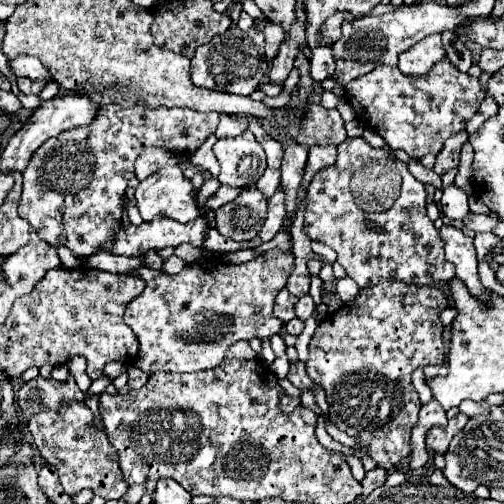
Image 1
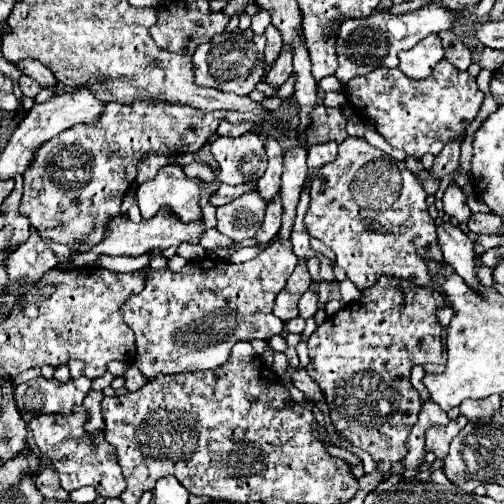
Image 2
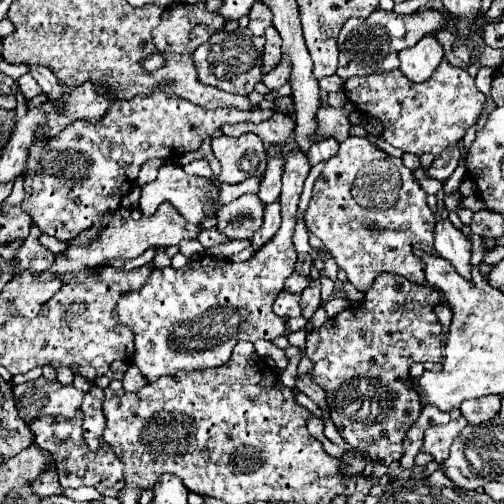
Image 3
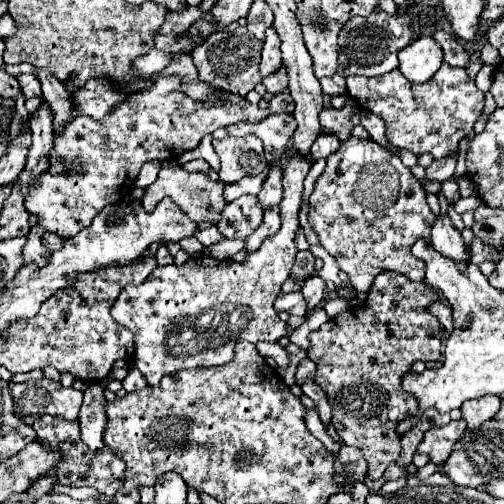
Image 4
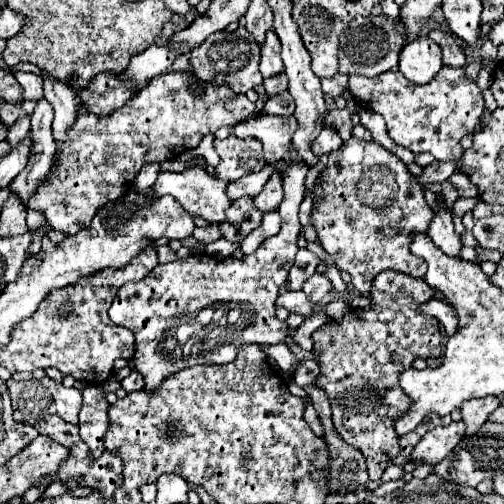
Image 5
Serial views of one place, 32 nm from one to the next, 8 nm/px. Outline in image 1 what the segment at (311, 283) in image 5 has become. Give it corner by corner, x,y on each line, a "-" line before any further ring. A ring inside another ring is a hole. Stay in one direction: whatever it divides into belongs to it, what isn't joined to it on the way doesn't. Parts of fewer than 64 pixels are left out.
302,296
296,304
296,318
300,318
302,322
306,318
310,318
314,312
314,302
312,302
312,296

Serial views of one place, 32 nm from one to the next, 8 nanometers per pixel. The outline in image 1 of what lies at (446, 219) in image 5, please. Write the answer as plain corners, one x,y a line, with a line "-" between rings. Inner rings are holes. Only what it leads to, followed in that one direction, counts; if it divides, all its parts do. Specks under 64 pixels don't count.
443,225
440,228
440,236
446,242
446,260
456,266
456,276
464,282
468,292
482,304
490,304
492,290
484,288
478,276
478,260
476,250
472,244
472,238
466,238
458,228

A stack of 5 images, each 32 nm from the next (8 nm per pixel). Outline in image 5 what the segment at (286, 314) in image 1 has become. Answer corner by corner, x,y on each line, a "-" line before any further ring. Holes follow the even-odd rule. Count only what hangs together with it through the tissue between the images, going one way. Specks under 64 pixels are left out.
302,290
280,294
278,300
276,300
276,306
278,306
278,308
286,308
288,312
300,314
300,316
304,316
304,318
308,318
308,316
316,310
316,308
312,308
312,304
308,304
308,296
304,296

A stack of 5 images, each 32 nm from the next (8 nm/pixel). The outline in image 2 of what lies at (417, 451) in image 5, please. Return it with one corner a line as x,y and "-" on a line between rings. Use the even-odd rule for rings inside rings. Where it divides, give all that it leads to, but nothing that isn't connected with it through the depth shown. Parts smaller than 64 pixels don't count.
458,416
454,420
450,420
448,426
432,426
426,432
426,450
434,452
436,458
444,458
448,454
448,446
452,442
452,438
468,424
466,416

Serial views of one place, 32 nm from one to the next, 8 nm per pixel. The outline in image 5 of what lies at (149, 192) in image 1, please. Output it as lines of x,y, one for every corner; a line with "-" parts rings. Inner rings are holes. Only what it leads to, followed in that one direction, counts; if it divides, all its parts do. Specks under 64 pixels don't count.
190,168
190,170
182,170
182,172
160,172
158,180
152,186
152,194
148,194
146,204
152,204
152,200
170,194
176,198
178,204
182,204
182,208
192,216
192,218
202,218
206,222
224,222
224,210
228,208
228,204
232,204
232,200
228,200
226,196
226,180
220,178
212,178
206,170
202,168

